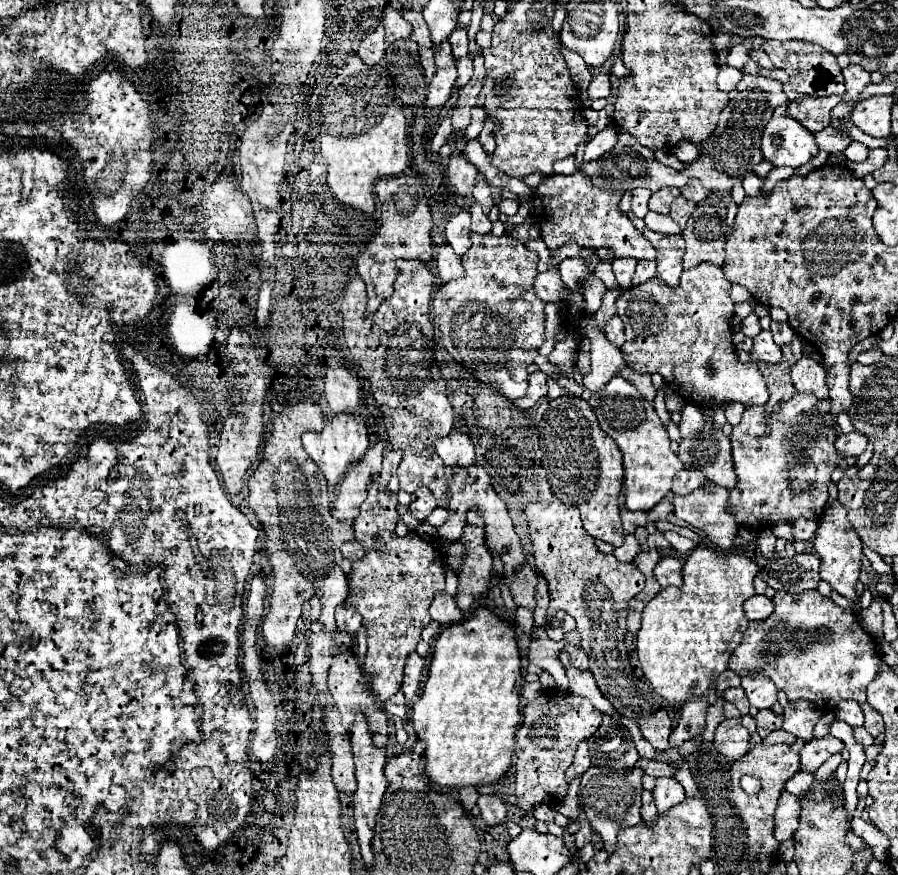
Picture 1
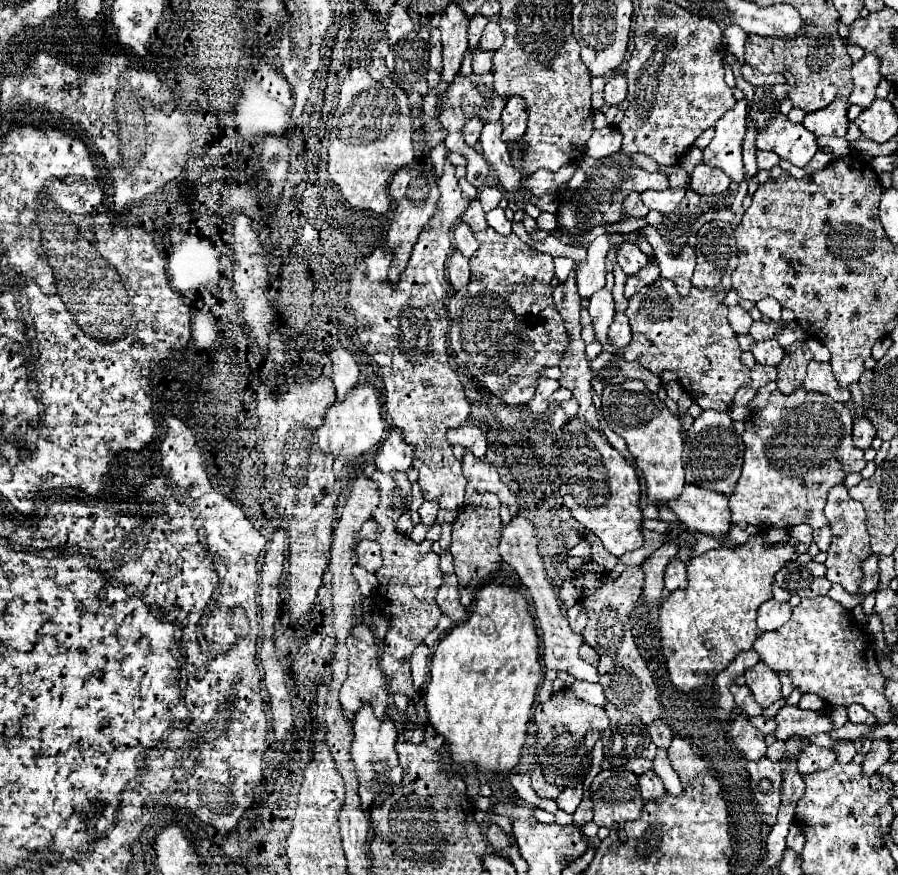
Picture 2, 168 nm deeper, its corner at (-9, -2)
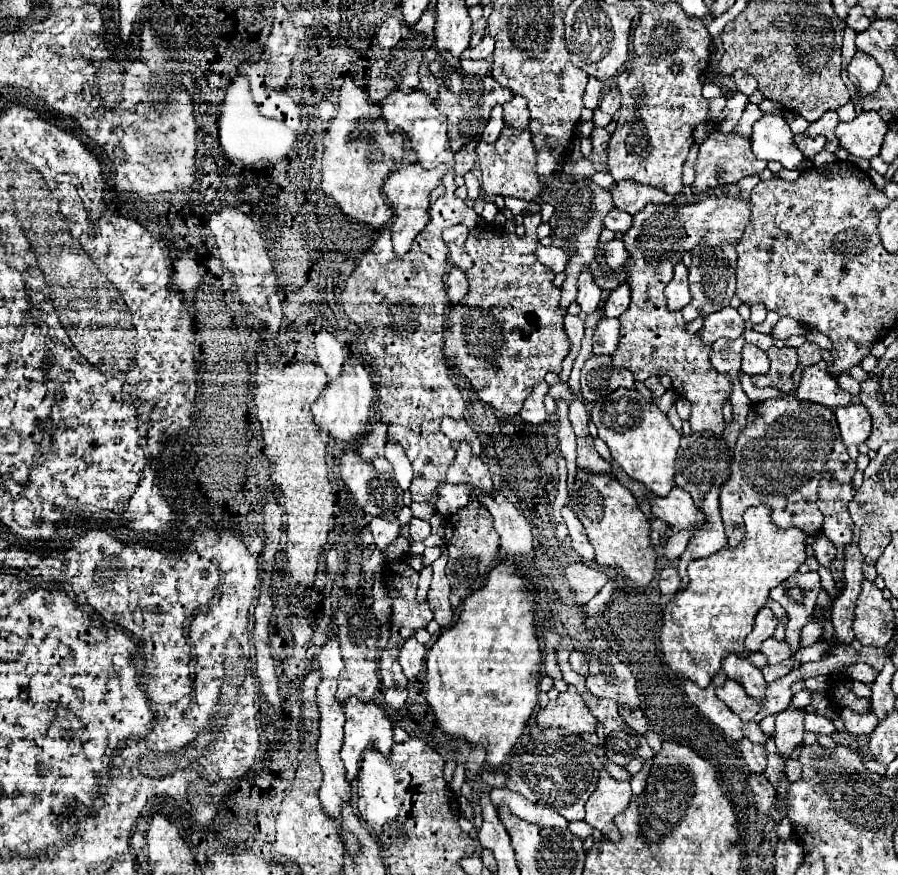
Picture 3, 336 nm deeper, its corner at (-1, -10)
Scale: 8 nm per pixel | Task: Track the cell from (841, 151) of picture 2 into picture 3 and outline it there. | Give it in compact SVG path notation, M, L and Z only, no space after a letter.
M797 134L797 136L795 136L795 144L797 144L797 148L805 154L805 158L813 160L815 154L823 150L825 138L821 138L821 136L811 138L811 136L807 136L807 134Z

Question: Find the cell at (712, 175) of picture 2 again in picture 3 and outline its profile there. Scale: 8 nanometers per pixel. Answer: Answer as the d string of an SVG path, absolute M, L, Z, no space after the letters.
M713 130L705 142L699 146L699 156L697 156L697 176L693 182L693 192L705 192L707 188L715 188L721 184L735 184L745 176L753 176L753 174L761 174L765 170L767 162L761 162L753 156L751 146L749 146L749 138L737 134L737 132L719 132Z

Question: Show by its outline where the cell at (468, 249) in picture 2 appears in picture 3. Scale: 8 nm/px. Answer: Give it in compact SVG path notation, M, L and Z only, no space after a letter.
M449 244L449 256L451 256L451 262L463 272L467 272L473 266L473 260L469 258L469 254L463 248L455 246L455 244Z

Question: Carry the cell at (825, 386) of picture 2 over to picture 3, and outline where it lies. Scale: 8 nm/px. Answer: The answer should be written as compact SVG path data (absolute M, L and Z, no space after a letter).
M819 366L803 368L801 382L799 382L799 388L795 390L795 396L799 400L823 404L831 410L851 404L851 394L839 388L837 380L827 370L821 370Z

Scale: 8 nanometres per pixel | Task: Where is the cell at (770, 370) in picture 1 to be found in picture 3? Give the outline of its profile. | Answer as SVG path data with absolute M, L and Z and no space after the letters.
M805 342L799 348L799 368L805 368L809 364L817 364L821 360L821 348L813 342Z

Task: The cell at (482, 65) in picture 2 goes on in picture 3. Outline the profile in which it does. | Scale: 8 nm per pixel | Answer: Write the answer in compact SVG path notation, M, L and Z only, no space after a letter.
M461 60L461 68L467 70L469 74L475 74L475 76L487 76L489 74L487 60Z

